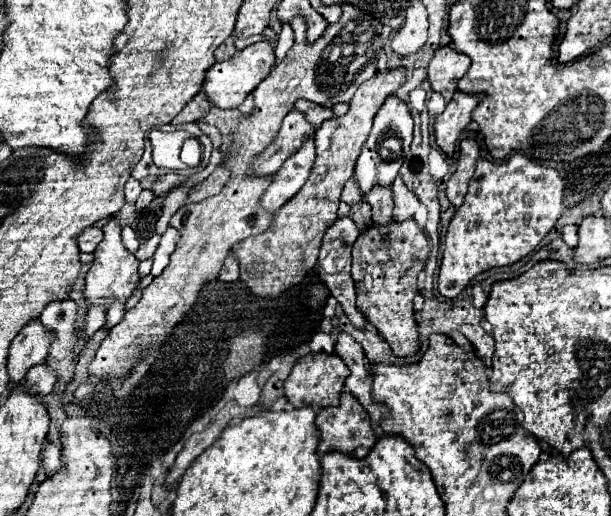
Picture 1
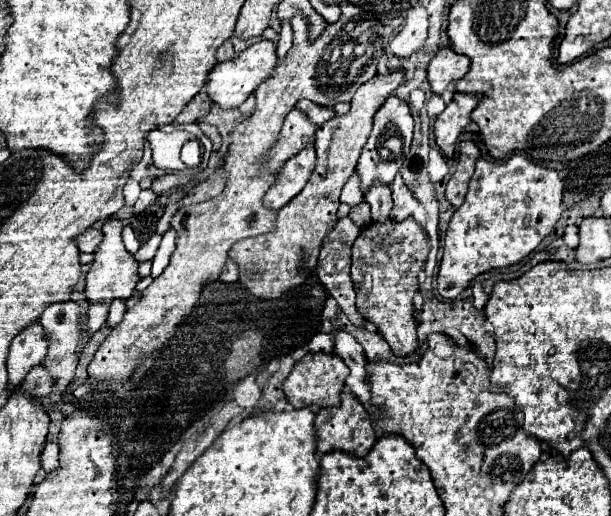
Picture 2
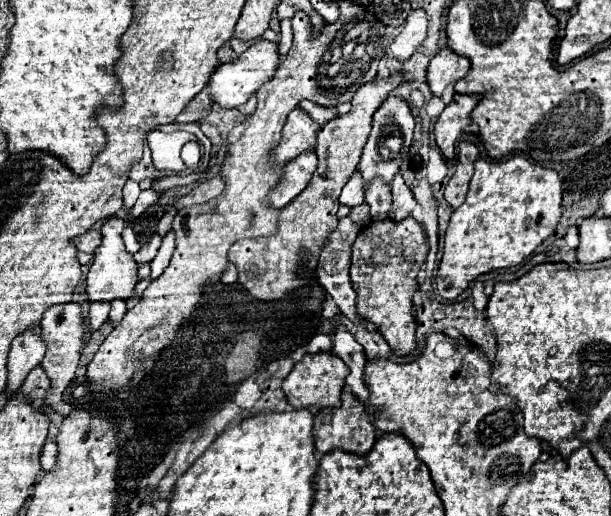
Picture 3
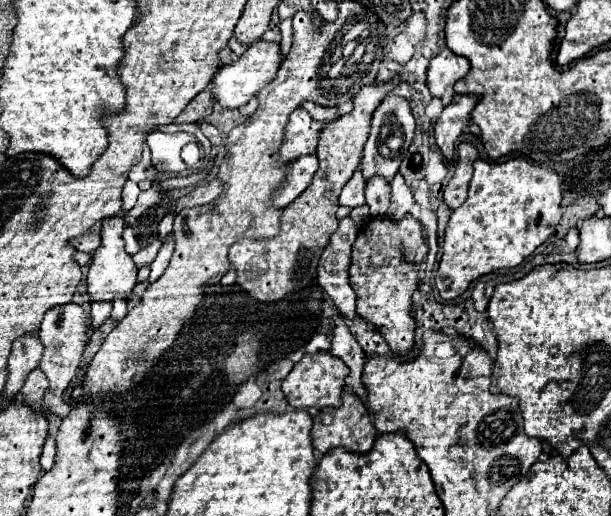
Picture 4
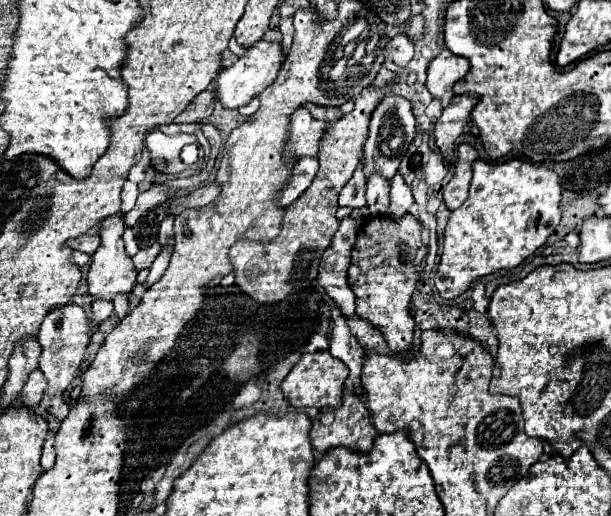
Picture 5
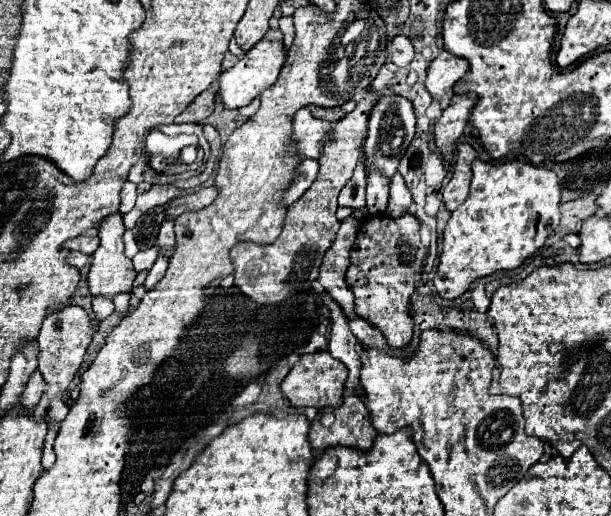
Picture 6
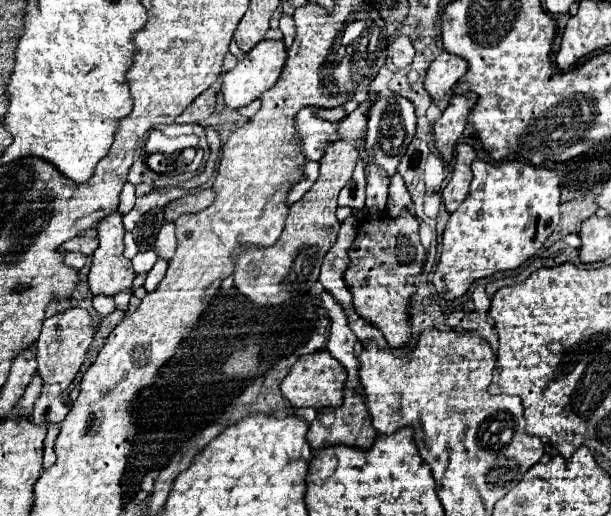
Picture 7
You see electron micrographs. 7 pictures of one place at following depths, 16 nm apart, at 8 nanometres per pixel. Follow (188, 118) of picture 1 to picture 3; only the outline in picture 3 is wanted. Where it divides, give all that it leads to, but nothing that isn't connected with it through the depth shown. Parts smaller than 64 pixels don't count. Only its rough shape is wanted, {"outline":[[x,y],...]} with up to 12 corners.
{"outline":[[208,90],[196,94],[176,116],[176,124],[200,122],[210,114]]}

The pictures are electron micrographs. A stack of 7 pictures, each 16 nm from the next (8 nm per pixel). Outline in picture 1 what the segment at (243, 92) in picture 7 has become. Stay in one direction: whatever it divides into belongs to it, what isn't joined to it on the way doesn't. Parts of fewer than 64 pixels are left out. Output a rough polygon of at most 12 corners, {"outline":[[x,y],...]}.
{"outline":[[270,42],[250,44],[206,72],[202,92],[236,108],[276,64]]}

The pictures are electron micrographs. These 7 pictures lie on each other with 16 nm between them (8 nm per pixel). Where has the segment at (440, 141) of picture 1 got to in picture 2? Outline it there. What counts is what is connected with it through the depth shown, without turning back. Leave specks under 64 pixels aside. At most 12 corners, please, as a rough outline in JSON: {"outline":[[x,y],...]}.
{"outline":[[456,92],[434,122],[440,150],[452,158],[480,94]]}

